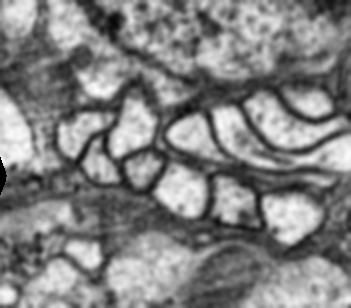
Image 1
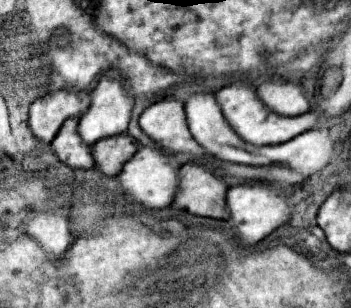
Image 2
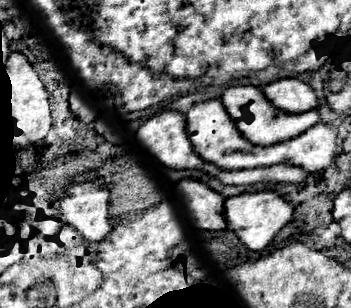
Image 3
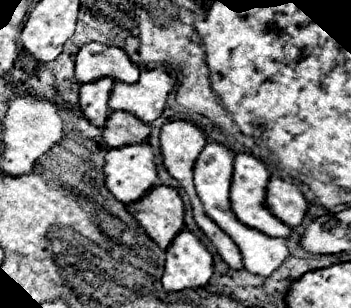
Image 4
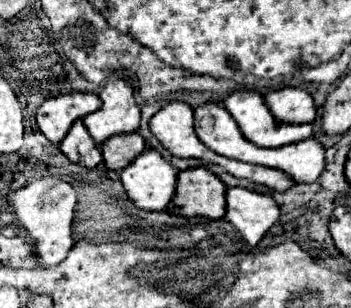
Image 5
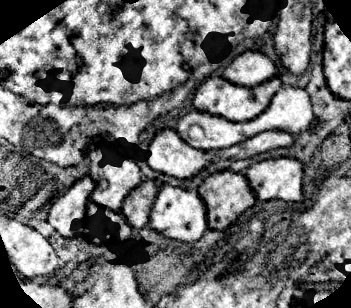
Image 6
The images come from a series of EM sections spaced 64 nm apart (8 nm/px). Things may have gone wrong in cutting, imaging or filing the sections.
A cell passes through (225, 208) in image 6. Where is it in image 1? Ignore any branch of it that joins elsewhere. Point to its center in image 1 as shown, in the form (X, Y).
(236, 204)

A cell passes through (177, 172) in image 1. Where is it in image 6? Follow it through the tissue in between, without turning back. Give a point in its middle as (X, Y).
(178, 213)

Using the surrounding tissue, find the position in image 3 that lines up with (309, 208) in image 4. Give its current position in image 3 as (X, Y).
(310, 86)

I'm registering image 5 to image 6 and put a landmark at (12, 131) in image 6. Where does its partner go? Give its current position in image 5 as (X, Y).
(59, 19)

